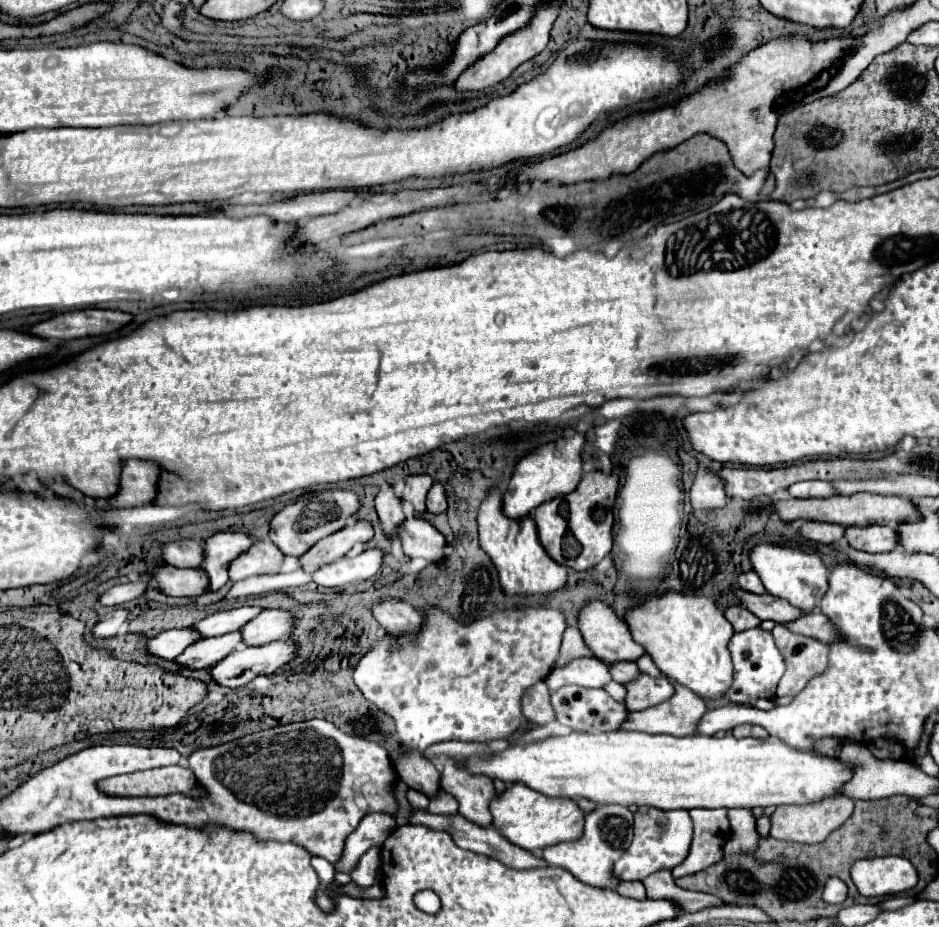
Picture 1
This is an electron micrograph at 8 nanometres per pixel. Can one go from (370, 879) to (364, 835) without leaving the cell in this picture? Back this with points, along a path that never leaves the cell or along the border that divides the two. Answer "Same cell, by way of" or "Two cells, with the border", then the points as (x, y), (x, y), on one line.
Two cells, with the border (348, 873), (353, 870), (359, 858), (369, 848), (373, 846), (381, 848)

